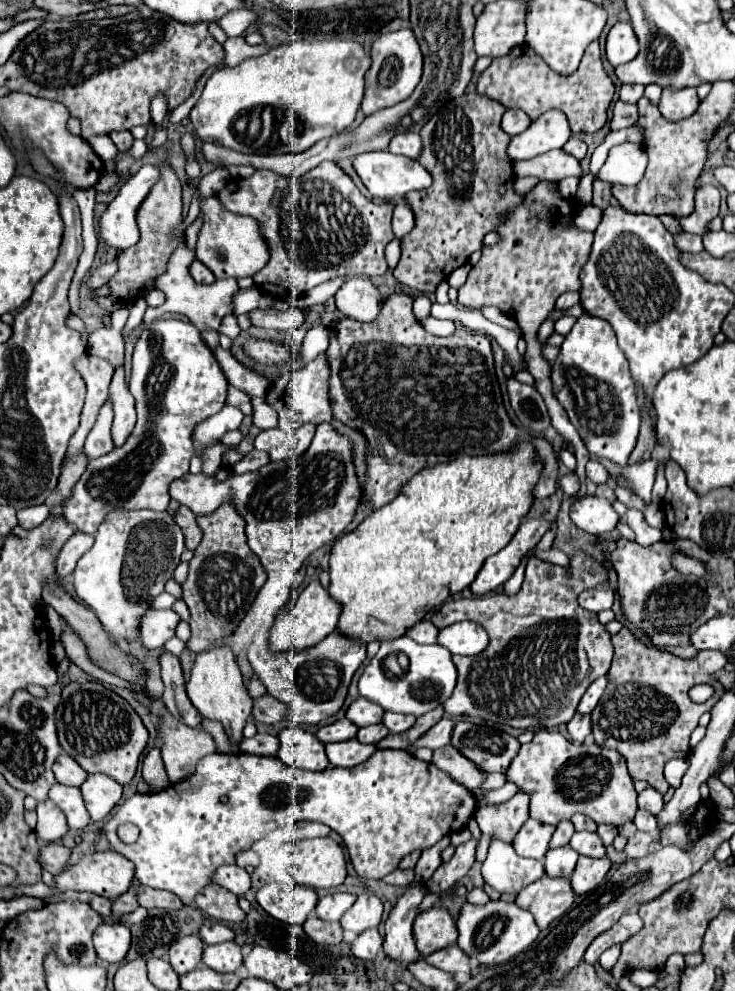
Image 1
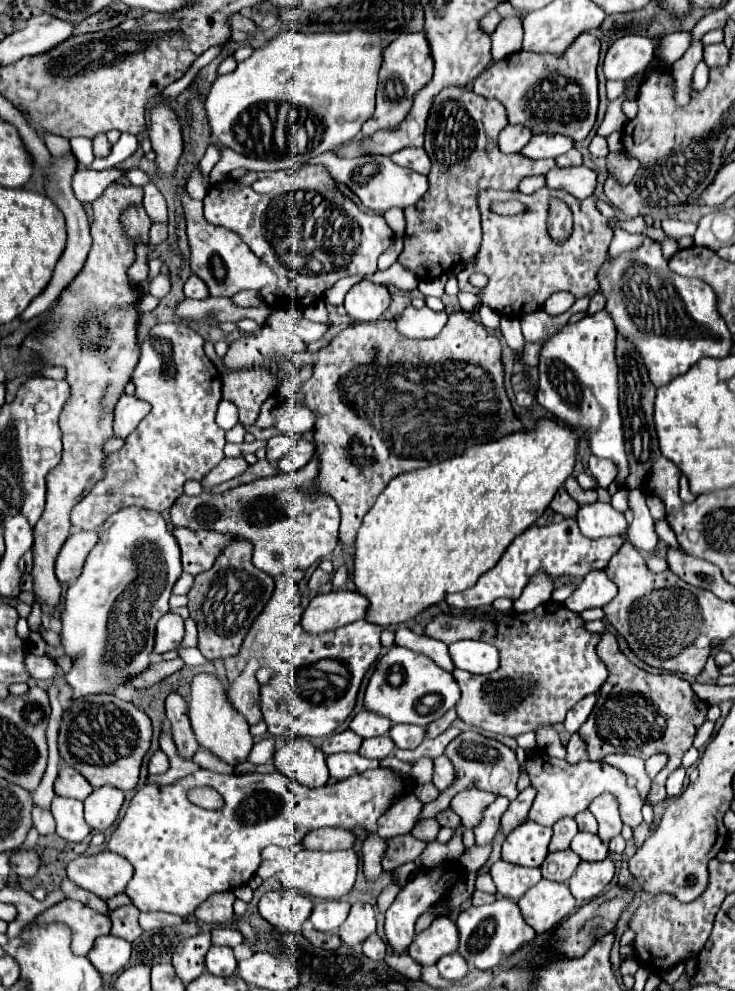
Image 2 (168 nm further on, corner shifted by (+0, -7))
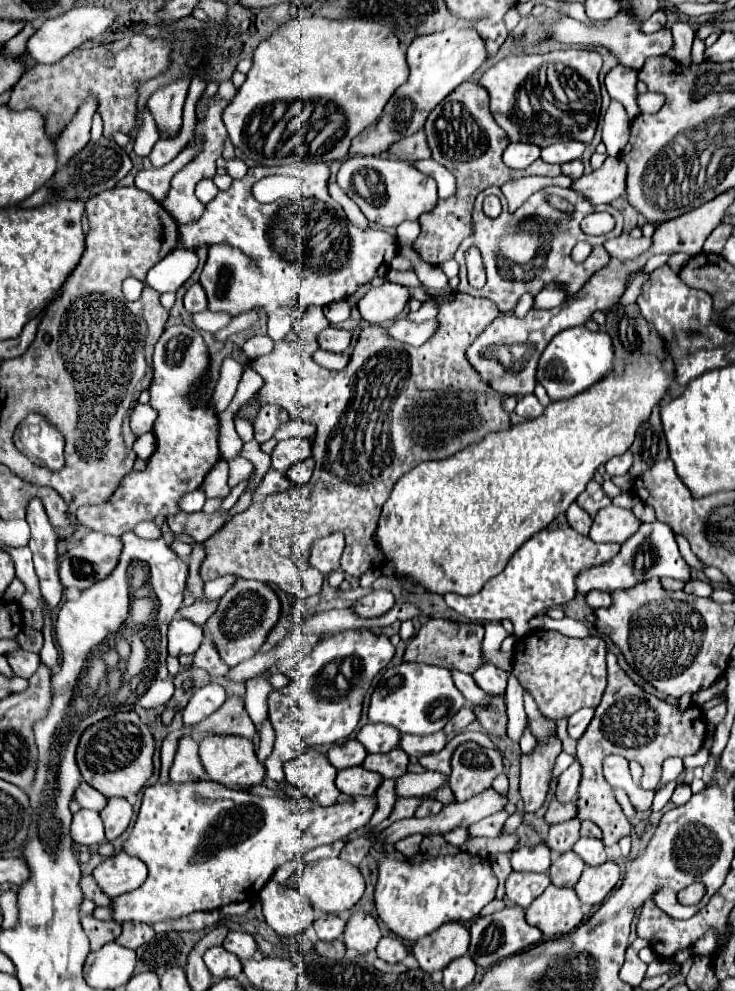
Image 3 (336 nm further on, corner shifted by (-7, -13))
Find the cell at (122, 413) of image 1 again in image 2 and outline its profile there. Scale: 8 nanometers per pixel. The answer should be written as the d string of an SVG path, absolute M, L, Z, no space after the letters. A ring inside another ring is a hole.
M123 395L115 407L115 423L113 423L113 431L117 437L127 439L131 431L135 431L135 427L139 425L139 421L145 417L145 413L151 411L151 405L137 399L137 397L129 397Z

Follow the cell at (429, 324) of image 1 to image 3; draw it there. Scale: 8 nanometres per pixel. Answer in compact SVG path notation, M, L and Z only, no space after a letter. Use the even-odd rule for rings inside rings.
M404 317L404 319L394 321L388 327L388 333L402 343L418 347L426 339L430 339L438 331L438 327L440 327L438 319L428 319L428 321L422 321L422 323L416 323L416 321L410 321L408 317Z

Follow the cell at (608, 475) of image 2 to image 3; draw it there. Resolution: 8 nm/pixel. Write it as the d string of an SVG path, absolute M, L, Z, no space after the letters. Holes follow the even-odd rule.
M626 451L624 455L616 455L616 457L608 459L604 467L606 467L606 473L608 473L610 477L626 475L626 473L628 473L628 469L632 467L632 453L630 453L630 451Z

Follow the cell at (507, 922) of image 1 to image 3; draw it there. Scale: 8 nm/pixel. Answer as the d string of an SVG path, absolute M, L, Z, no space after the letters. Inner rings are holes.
M508 905L502 911L496 911L496 913L488 915L488 917L478 917L470 925L470 937L472 937L472 941L470 941L468 955L474 959L474 963L478 967L488 969L488 967L494 967L500 959L510 957L510 955L538 943L542 939L542 933L536 927L532 927L532 925L528 925L524 921L524 909L522 907Z

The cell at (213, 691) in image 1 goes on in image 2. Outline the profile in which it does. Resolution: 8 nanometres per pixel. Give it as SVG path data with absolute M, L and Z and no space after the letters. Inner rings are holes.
M201 673L191 683L191 701L189 701L189 719L193 727L193 735L197 743L211 751L221 761L229 763L231 767L247 761L247 755L253 747L253 737L249 733L249 725L245 717L241 717L231 705L225 701L225 685L209 673Z

